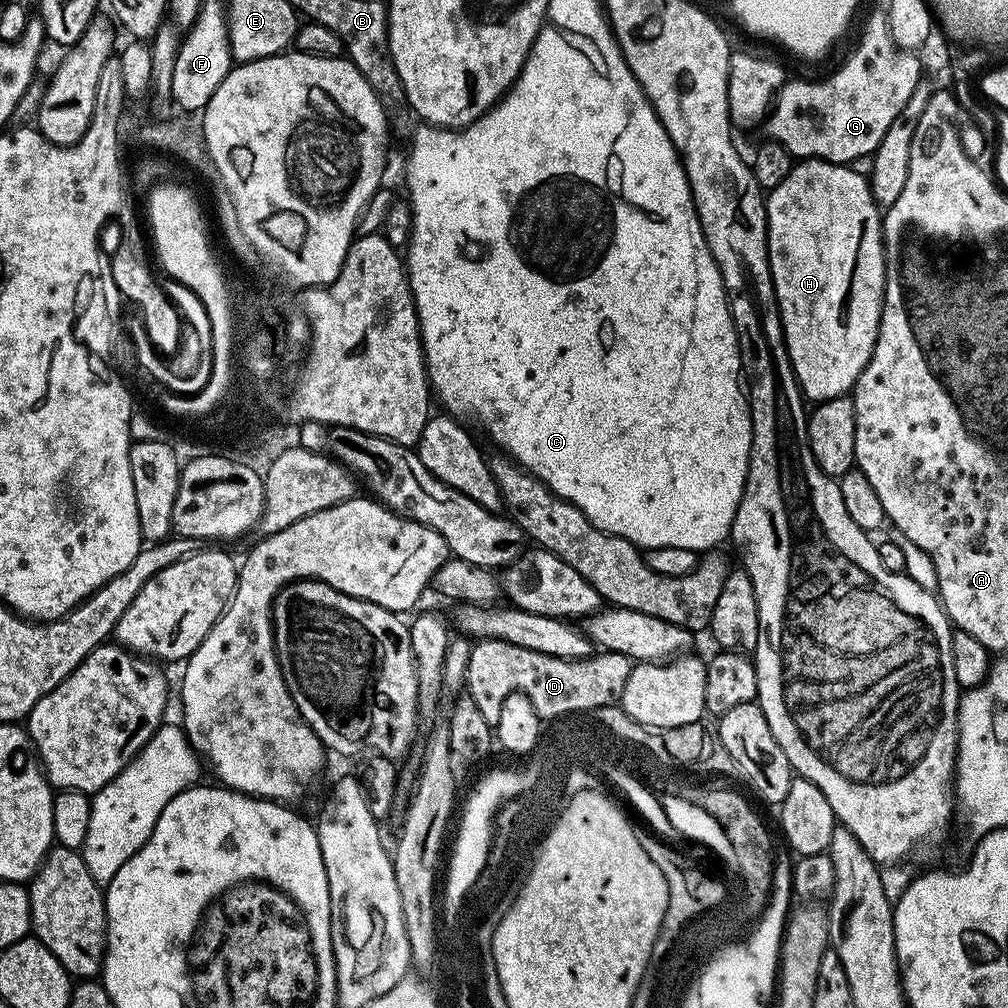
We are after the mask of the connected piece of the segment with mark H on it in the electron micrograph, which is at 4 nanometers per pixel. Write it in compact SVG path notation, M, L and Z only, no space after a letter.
M801 159L793 163L790 174L782 178L777 188L771 189L766 196L768 210L768 261L772 271L772 281L776 291L776 301L780 307L780 317L784 327L784 341L788 347L788 357L796 380L800 384L801 393L813 403L833 400L834 397L847 395L856 385L857 378L869 364L872 351L878 338L880 315L884 305L884 230L882 227L882 209L872 197L872 187L868 178L862 174L854 174L847 164L831 164L828 160Z

